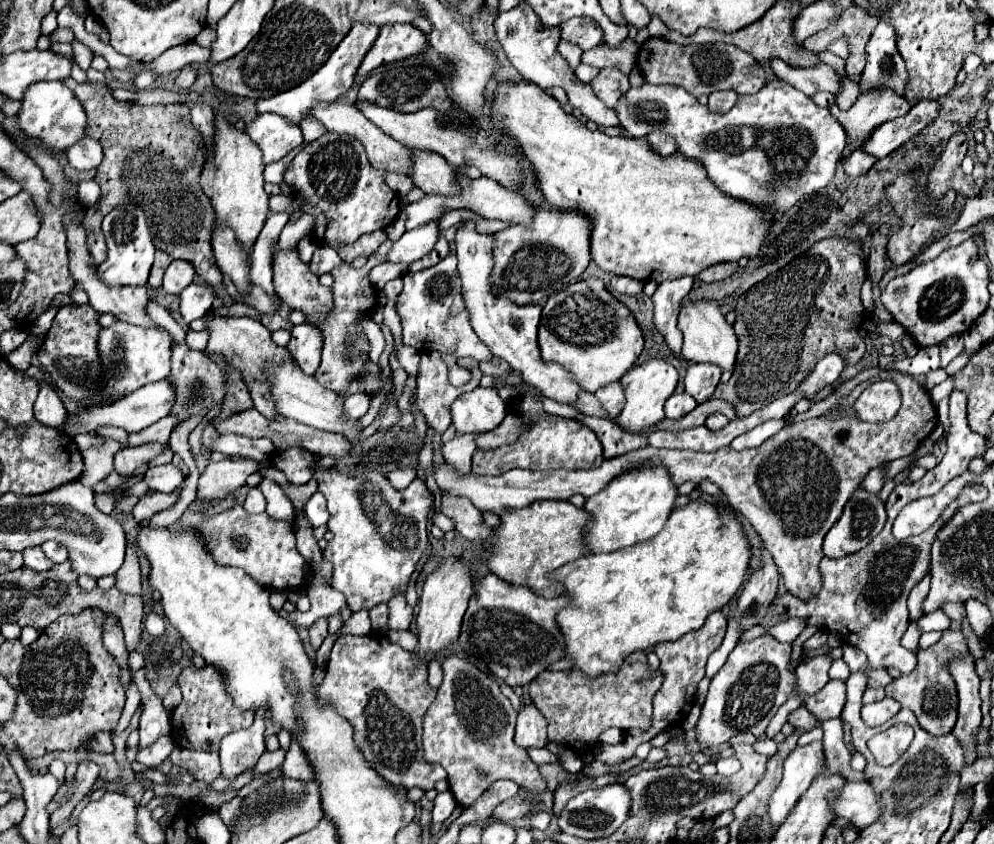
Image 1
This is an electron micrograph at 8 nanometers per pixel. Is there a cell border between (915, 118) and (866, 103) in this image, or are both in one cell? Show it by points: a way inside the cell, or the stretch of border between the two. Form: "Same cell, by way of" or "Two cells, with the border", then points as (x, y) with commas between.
Two cells, with the border (862, 145), (879, 126), (885, 125), (885, 122), (890, 122), (895, 120), (895, 118), (905, 116), (911, 110), (912, 105)

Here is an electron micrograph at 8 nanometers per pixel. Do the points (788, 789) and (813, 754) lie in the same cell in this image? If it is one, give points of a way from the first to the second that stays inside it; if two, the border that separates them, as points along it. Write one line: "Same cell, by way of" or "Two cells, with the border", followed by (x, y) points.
Same cell, by way of (802, 772)

